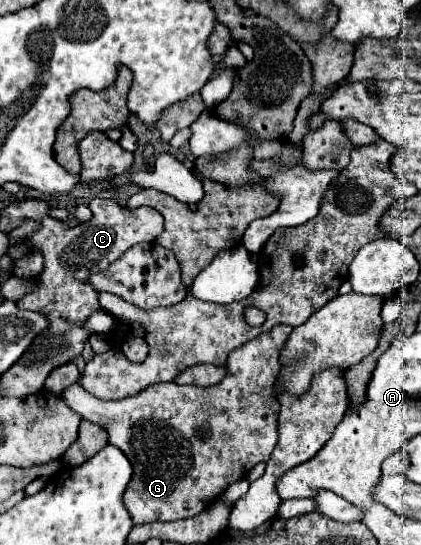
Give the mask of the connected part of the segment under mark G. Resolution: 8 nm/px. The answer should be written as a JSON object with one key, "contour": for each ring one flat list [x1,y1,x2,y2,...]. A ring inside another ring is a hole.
{"contour":[[275,325,269,333,263,333,265,339,247,341,243,347,229,353,227,375,215,387,193,387,171,383,155,383,143,389,143,393,125,397,123,401,103,401,93,397,75,383,63,389,61,399,69,409,79,413,83,419,97,423,107,429,109,443,119,447,129,461,133,463,133,479,125,491,125,507,129,509,133,523,153,523,153,521,179,521,199,515,209,507,219,493,231,481,247,477,253,465,269,461,271,451,277,443,277,415,279,403,271,395,271,387,279,373,279,351,283,349,293,327]]}

